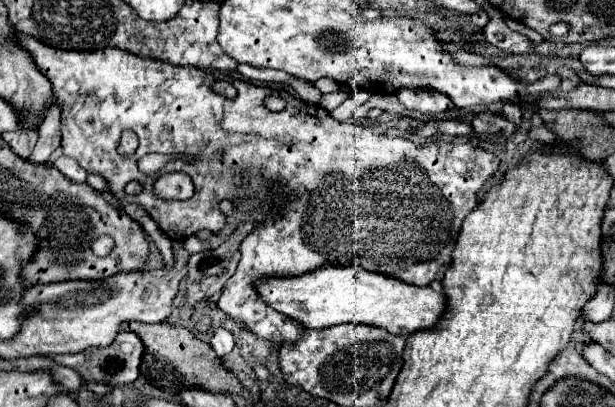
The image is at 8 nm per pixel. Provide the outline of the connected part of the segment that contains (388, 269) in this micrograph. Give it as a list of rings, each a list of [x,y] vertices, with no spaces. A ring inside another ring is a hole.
[[[20,34],[20,44],[30,52],[30,56],[34,58],[34,62],[38,64],[38,68],[42,70],[42,74],[48,76],[48,80],[52,82],[54,86],[54,94],[58,96],[58,102],[62,104],[64,112],[62,112],[62,150],[66,156],[72,156],[74,160],[78,160],[78,164],[86,170],[86,172],[94,172],[94,174],[100,174],[102,178],[108,180],[110,184],[110,190],[120,198],[120,200],[128,200],[128,202],[136,202],[140,206],[144,206],[148,210],[148,214],[152,216],[154,222],[158,222],[158,226],[172,238],[172,240],[178,240],[182,236],[190,236],[190,234],[196,234],[198,230],[210,230],[210,232],[216,232],[220,228],[224,228],[226,224],[226,216],[222,214],[222,210],[218,208],[218,204],[222,200],[232,200],[234,196],[244,196],[244,194],[256,194],[260,190],[260,186],[266,182],[266,180],[272,180],[272,182],[278,182],[284,186],[284,202],[286,202],[286,210],[282,216],[278,218],[268,218],[266,224],[262,224],[260,228],[256,228],[252,234],[248,234],[240,246],[240,252],[242,252],[242,260],[236,268],[236,272],[232,274],[232,278],[228,278],[228,282],[224,284],[222,288],[222,294],[218,298],[218,308],[224,310],[226,314],[230,314],[232,318],[238,318],[242,320],[242,324],[246,328],[250,328],[252,334],[256,334],[258,338],[266,338],[266,340],[276,340],[276,342],[298,342],[302,338],[302,332],[304,332],[304,326],[298,324],[296,320],[284,316],[284,314],[278,314],[274,308],[266,306],[264,300],[256,294],[254,290],[254,282],[262,276],[298,276],[298,274],[304,274],[304,272],[310,272],[318,266],[326,266],[326,264],[336,264],[336,266],[350,266],[350,264],[356,264],[356,266],[362,266],[366,270],[372,270],[372,272],[380,272],[380,274],[386,274],[386,276],[394,276],[394,278],[400,278],[408,284],[416,284],[416,286],[428,286],[432,280],[440,280],[444,276],[444,272],[448,270],[448,266],[452,264],[452,250],[454,250],[454,244],[458,240],[458,234],[460,234],[460,228],[462,228],[462,220],[468,212],[472,212],[476,206],[478,206],[478,198],[476,198],[476,192],[482,188],[482,184],[490,178],[490,174],[494,174],[498,170],[498,164],[500,160],[492,154],[492,152],[486,152],[482,148],[474,148],[470,144],[446,144],[446,142],[428,142],[428,144],[414,144],[406,138],[390,138],[390,136],[384,136],[384,134],[374,134],[370,128],[362,128],[362,126],[354,126],[354,124],[346,124],[346,122],[338,122],[334,120],[322,106],[310,106],[310,104],[304,104],[302,100],[296,100],[294,96],[288,96],[288,102],[286,102],[286,108],[282,112],[270,112],[262,100],[266,94],[282,94],[278,90],[272,90],[272,88],[262,88],[262,86],[254,86],[254,84],[248,84],[248,82],[242,82],[242,80],[230,80],[238,94],[236,98],[226,98],[226,96],[220,96],[216,92],[212,92],[212,82],[218,80],[218,76],[210,74],[210,72],[202,72],[194,66],[172,66],[168,62],[158,62],[158,60],[152,60],[152,58],[140,58],[140,56],[134,56],[134,54],[126,54],[124,50],[116,50],[116,48],[104,48],[104,50],[94,50],[94,52],[70,52],[70,50],[56,50],[56,48],[50,48],[42,42],[38,42],[36,38],[30,38],[26,34]],[[124,130],[134,130],[138,134],[138,140],[140,140],[140,146],[138,150],[132,154],[132,156],[120,156],[116,152],[116,146],[118,146],[118,140],[121,138]],[[148,152],[158,152],[158,154],[170,154],[174,156],[166,166],[164,166],[164,174],[168,172],[186,172],[192,182],[194,182],[194,196],[188,198],[188,200],[162,200],[162,198],[154,198],[152,194],[152,186],[154,182],[158,180],[158,174],[152,174],[152,176],[146,176],[140,172],[138,168],[138,158],[142,158],[144,154]],[[182,154],[200,154],[200,158],[196,158],[196,162],[188,164],[184,162],[180,156]],[[130,180],[138,180],[142,184],[142,192],[138,196],[128,196],[124,192],[124,186],[126,182]],[[184,210],[186,210],[186,220],[188,220],[188,228],[184,228],[182,220],[184,220]]]

